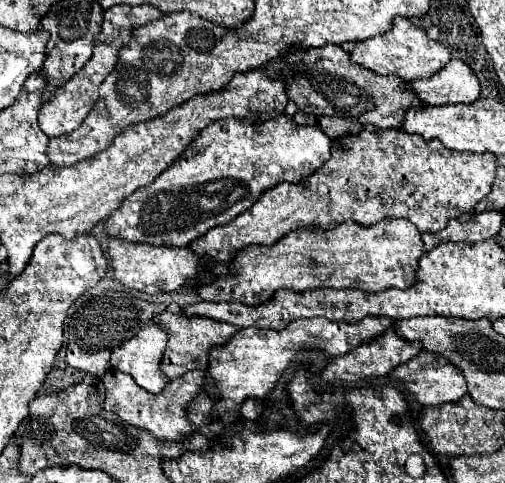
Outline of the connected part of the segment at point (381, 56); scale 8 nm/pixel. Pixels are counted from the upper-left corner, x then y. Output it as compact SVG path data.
M396 17L388 33L356 43L356 47L350 53L350 59L366 69L372 69L378 75L394 73L404 81L412 81L412 79L428 79L432 77L432 73L440 71L450 61L450 51L442 43L430 41L426 37L426 31L416 27L410 19Z

